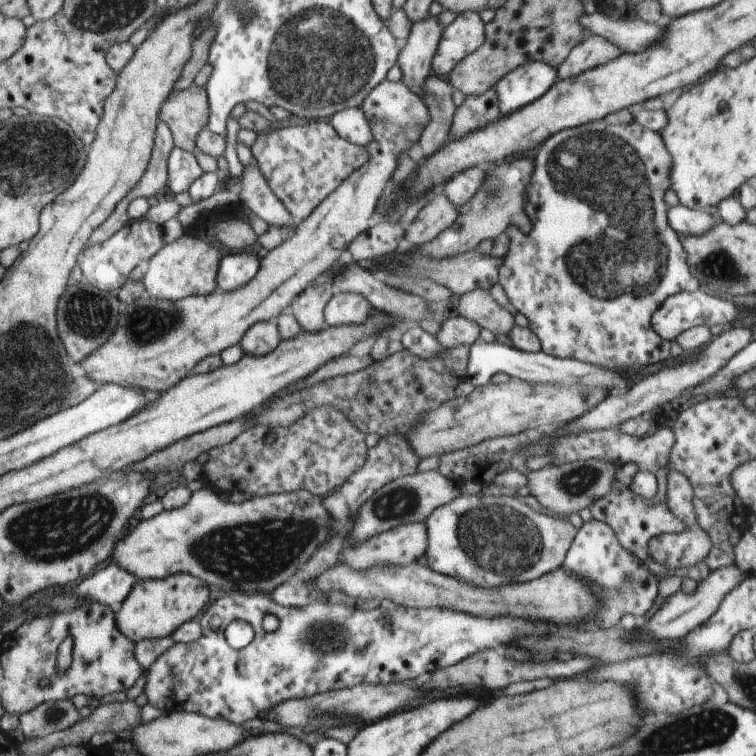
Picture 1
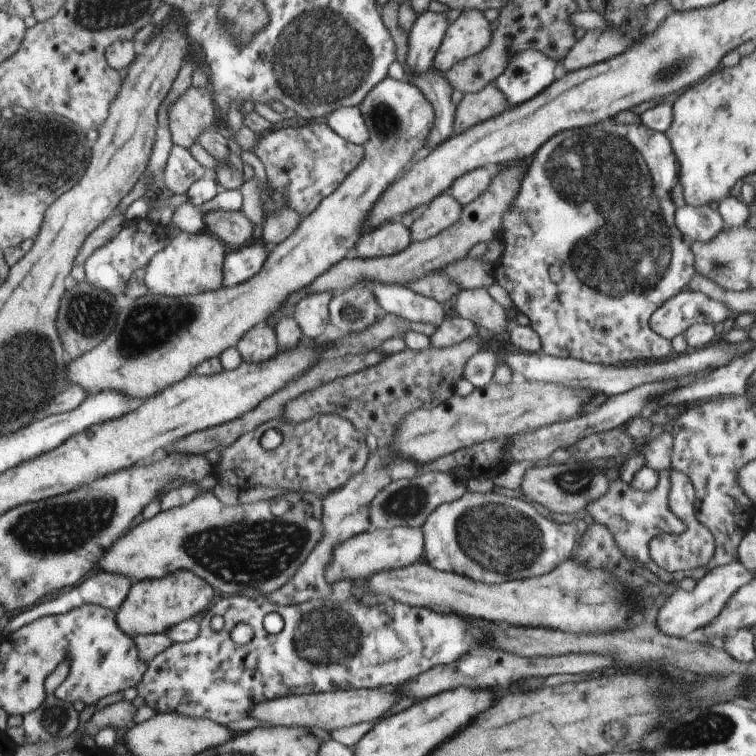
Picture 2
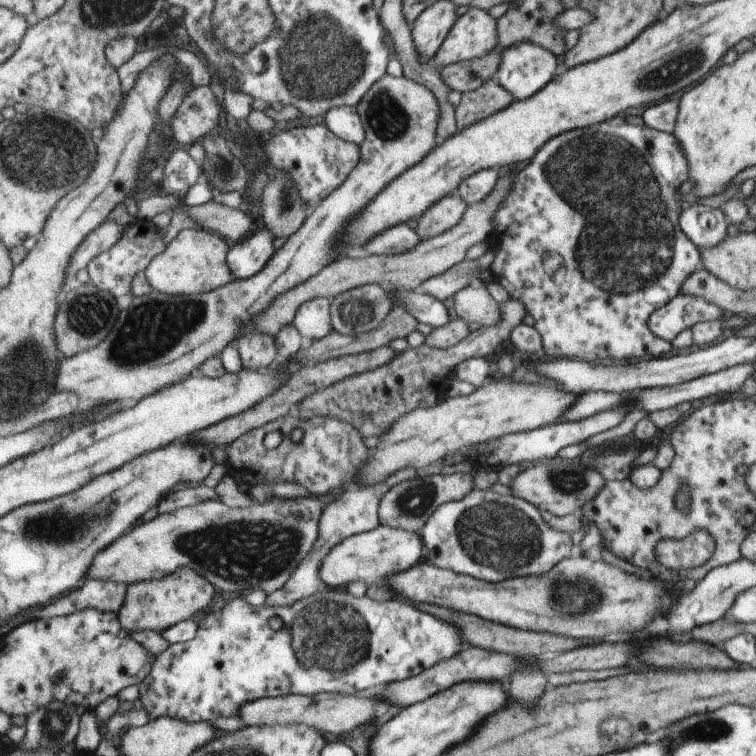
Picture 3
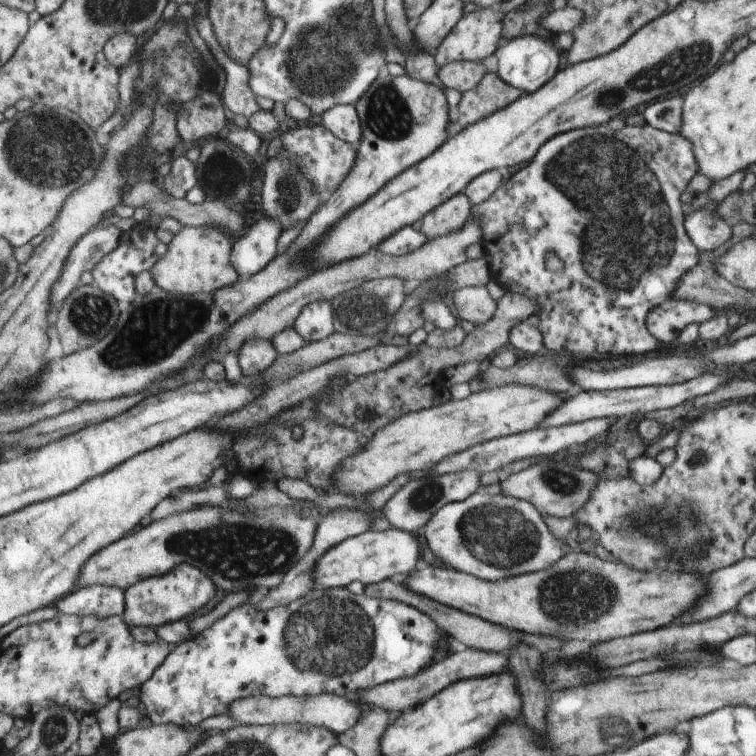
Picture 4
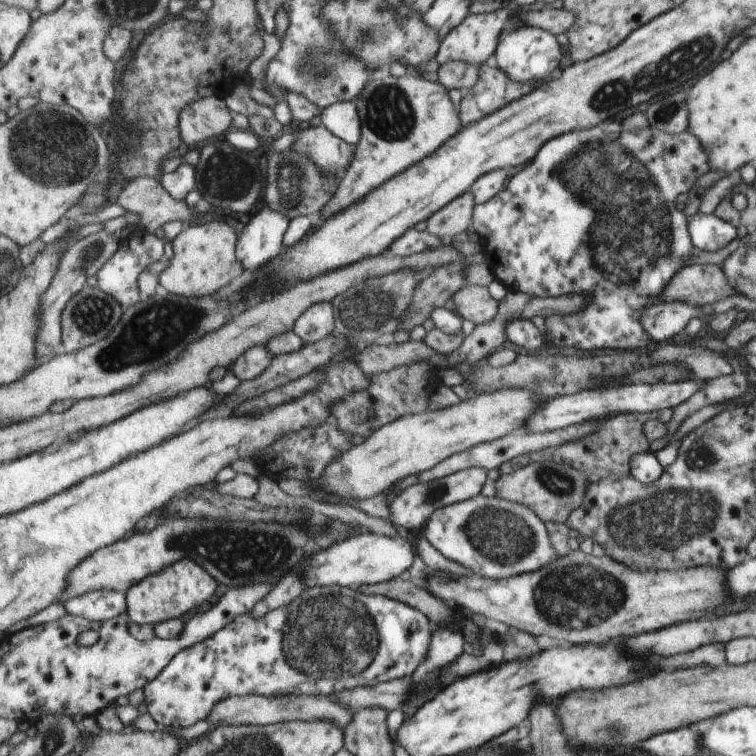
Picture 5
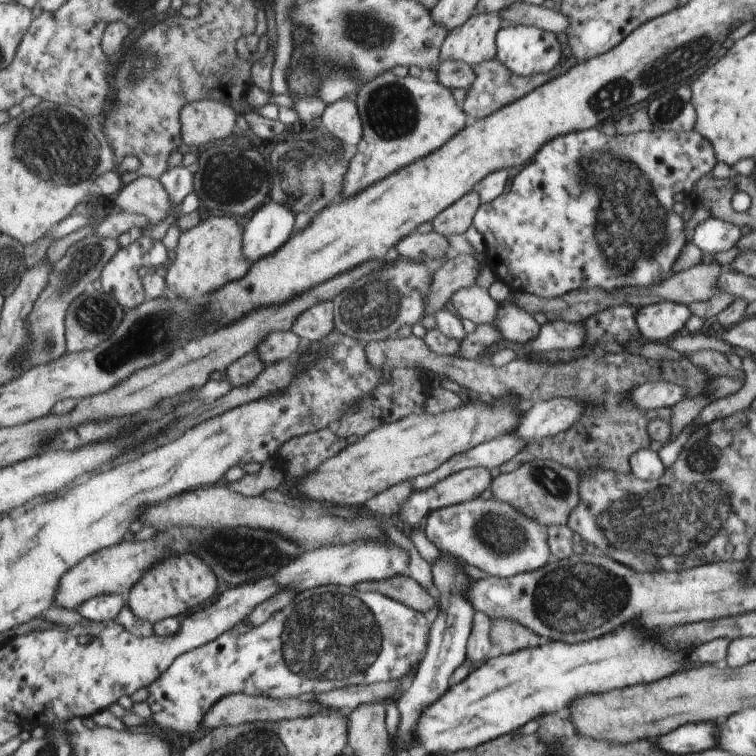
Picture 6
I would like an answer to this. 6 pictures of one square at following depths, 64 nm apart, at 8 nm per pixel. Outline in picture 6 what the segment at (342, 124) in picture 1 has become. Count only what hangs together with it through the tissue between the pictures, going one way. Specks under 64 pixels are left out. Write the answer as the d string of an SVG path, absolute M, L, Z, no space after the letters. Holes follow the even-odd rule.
M351 99L333 102L321 114L321 129L341 143L357 145L362 139L361 116Z

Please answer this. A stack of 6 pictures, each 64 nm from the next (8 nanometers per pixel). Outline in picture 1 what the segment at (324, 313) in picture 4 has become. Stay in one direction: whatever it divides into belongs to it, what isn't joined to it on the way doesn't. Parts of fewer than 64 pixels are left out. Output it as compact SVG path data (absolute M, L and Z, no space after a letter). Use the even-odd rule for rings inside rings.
M315 281L308 285L291 302L288 311L293 314L302 331L313 333L323 328L325 304L330 302L331 290L329 282Z

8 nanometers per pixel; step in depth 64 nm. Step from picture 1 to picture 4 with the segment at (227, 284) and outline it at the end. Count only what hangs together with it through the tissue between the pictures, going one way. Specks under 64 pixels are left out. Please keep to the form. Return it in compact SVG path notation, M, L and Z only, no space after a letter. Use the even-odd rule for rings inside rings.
M263 216L245 234L236 237L230 254L230 264L237 275L259 273L275 256L280 225Z

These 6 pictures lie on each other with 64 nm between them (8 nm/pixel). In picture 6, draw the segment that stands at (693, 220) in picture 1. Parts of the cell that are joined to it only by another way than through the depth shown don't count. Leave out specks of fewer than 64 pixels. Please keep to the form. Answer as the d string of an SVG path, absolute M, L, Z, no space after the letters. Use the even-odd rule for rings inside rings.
M709 216L704 222L694 227L690 242L701 253L714 255L729 250L740 237L740 228Z

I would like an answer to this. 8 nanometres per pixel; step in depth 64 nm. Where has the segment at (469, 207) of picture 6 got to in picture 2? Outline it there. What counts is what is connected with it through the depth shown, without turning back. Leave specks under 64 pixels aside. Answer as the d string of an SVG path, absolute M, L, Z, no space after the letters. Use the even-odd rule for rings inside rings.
M443 194L441 197L436 197L429 203L425 211L418 214L413 220L413 224L409 226L408 232L410 240L422 242L435 237L438 233L442 233L443 230L455 225L455 222L458 222L458 219L461 217L461 211L462 204L459 204L459 202L453 199L449 194Z

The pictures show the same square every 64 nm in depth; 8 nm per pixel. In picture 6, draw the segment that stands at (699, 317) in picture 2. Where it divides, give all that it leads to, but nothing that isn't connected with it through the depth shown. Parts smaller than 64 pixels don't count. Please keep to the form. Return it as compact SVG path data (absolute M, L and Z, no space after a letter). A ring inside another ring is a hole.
M662 301L637 308L637 326L641 338L653 343L662 343L673 334L683 330L683 324L689 318L687 305Z

